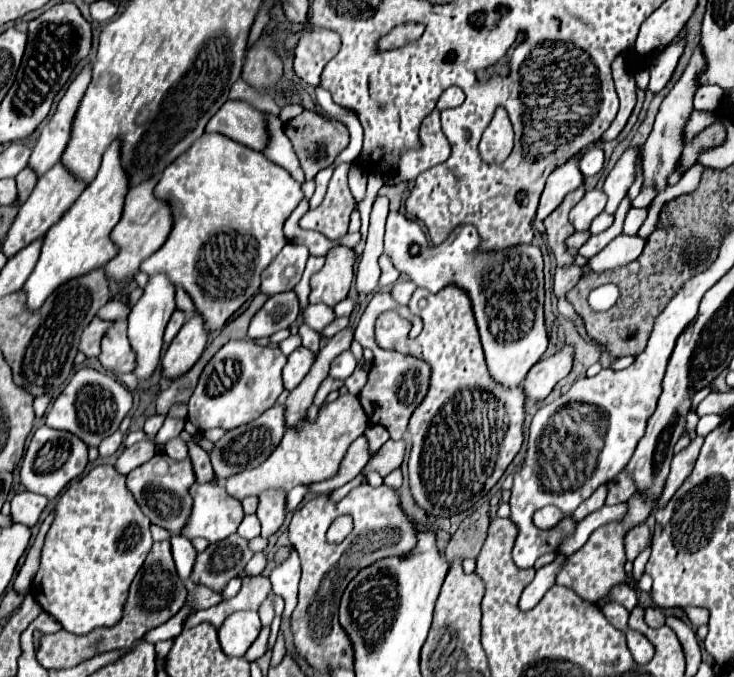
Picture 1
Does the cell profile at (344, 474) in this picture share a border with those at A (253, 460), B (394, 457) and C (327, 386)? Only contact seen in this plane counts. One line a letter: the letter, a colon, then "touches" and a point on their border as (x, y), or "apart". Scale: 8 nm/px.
A: apart
B: touches (365, 466)
C: apart

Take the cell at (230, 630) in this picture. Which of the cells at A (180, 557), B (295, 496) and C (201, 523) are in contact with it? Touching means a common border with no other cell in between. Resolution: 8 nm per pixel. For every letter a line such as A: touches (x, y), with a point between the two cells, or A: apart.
A: apart
B: apart
C: apart

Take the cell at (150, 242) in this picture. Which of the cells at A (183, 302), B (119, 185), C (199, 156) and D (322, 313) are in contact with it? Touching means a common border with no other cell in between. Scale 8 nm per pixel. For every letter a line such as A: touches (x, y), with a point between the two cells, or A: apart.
A: apart
B: touches (114, 227)
C: touches (171, 224)
D: apart

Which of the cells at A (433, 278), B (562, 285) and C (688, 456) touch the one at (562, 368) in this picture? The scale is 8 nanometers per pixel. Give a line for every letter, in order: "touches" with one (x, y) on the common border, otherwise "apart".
A: touches (530, 369)
B: apart
C: apart

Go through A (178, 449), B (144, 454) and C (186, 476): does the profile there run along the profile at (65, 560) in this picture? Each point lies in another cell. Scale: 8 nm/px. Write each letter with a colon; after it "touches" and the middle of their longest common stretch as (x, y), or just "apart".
A: apart
B: touches (118, 472)
C: touches (136, 501)

